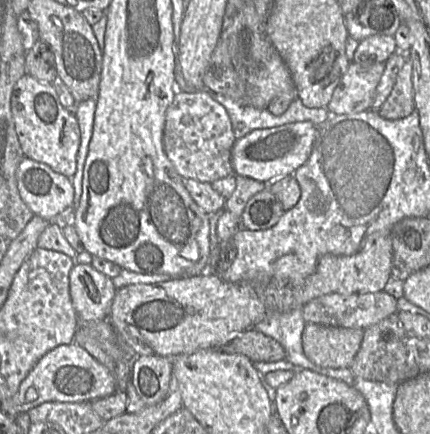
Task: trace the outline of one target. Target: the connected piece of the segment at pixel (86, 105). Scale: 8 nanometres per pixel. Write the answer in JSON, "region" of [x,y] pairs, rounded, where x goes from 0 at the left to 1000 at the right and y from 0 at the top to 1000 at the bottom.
{"region":[[[209,226],[179,237],[167,256],[186,295],[186,336],[179,355],[177,396],[165,410],[172,433],[172,479],[184,470],[191,447],[193,394],[216,300],[221,253],[223,228]]]}

